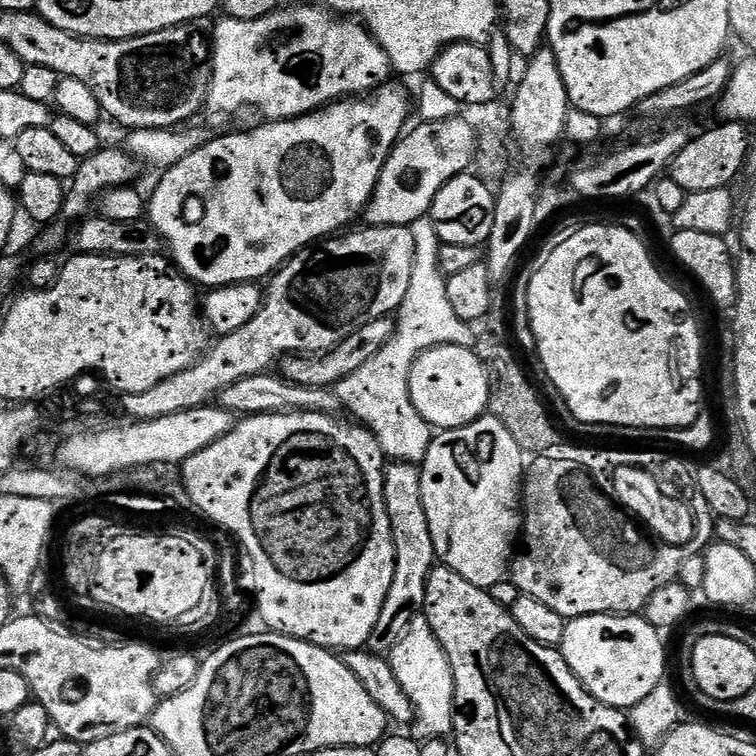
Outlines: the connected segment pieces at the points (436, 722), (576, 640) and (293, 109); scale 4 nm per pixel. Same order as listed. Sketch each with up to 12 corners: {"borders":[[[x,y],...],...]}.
{"borders":[[[430,622],[392,648],[421,741],[452,732],[452,667]],[[640,614],[569,620],[560,652],[598,702],[631,710],[665,679]],[[281,6],[210,32],[207,115],[296,120],[393,79],[363,24]]]}

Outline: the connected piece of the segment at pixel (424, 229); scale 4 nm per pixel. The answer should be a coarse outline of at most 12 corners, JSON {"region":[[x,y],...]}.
{"region":[[431,218],[410,225],[414,270],[396,333],[334,385],[389,461],[423,465],[434,435],[410,370],[472,348],[454,314]]}

